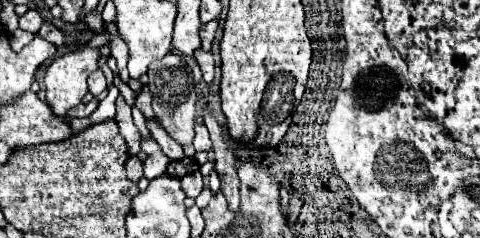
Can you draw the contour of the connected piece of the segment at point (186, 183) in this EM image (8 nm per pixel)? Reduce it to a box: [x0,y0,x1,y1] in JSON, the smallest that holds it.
[180,172,202,198]

